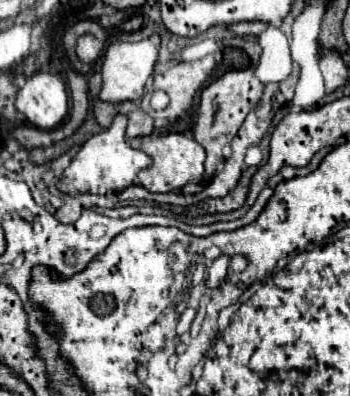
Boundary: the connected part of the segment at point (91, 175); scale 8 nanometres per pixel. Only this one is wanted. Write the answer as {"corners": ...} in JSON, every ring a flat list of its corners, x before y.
{"corners":[[118,114,112,124,88,138,80,152,72,158,72,164,64,170,60,184,72,184,80,192,92,192,92,194,108,194,108,192,120,192,136,182,136,174,142,168,148,168,152,164,150,156,146,156,142,150,134,150,124,140,126,130,126,116]]}

